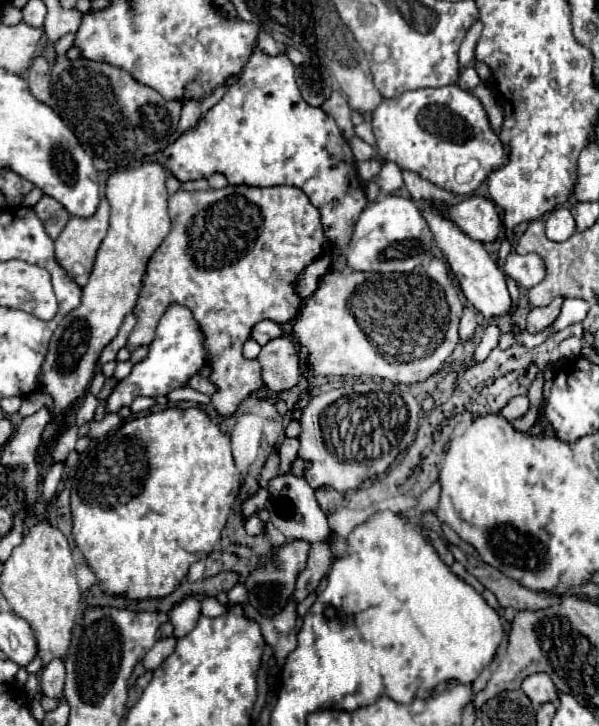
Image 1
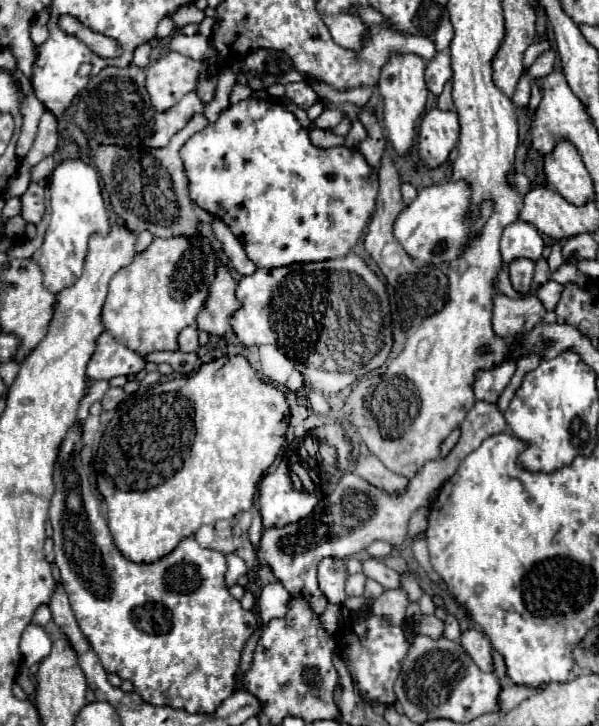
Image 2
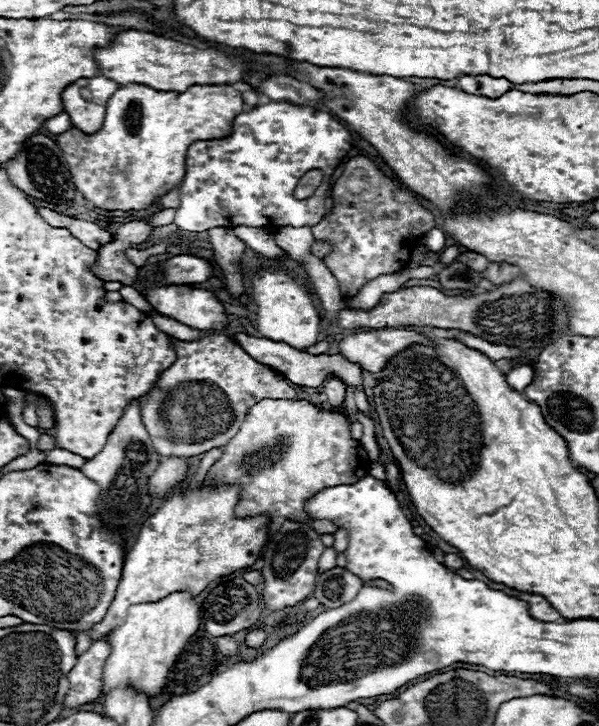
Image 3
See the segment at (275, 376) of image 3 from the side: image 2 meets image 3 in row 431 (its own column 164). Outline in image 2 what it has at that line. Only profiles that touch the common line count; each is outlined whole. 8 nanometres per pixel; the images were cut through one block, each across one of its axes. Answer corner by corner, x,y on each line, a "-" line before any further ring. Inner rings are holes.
196,114
196,118
192,118
192,122
188,122
188,126
184,126
178,134
174,134
170,138
168,146
146,148
146,152
142,152
140,148
126,148
126,146
116,146
116,144
100,144
96,148
82,150
90,158
90,164
96,166
96,170
100,172
114,212
124,220
126,228
134,236
138,236
142,230
150,230
150,234
156,238
176,238
176,236
192,238
192,236
200,234
200,222
194,214
194,204
192,204
190,194
188,194
188,178
186,178
186,172
182,166
180,150
186,144
186,140
190,136
194,136
196,132
200,132
204,126
206,126
206,118

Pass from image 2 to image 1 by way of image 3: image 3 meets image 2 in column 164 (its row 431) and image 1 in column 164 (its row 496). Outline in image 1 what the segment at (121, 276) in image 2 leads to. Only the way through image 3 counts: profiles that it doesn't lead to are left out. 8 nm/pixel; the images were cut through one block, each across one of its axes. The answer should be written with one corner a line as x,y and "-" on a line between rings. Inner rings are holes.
230,184
220,190
208,188
196,192
174,192
170,196
170,218
172,230
150,258
144,274
144,286
134,308
138,322
128,338
126,348
132,352
138,346
148,346
154,338
156,322
172,302
188,306
194,312
194,318
200,322
200,328
206,334
208,354
212,354
210,380
218,386
218,392
212,396
212,406
220,416
234,416
242,400
264,386
258,360
246,360
242,356
242,346
250,338
252,328
260,320
286,324
296,318
302,306
302,298
296,292
296,282
302,270
322,254
326,242
320,212
296,186
252,188
244,184

